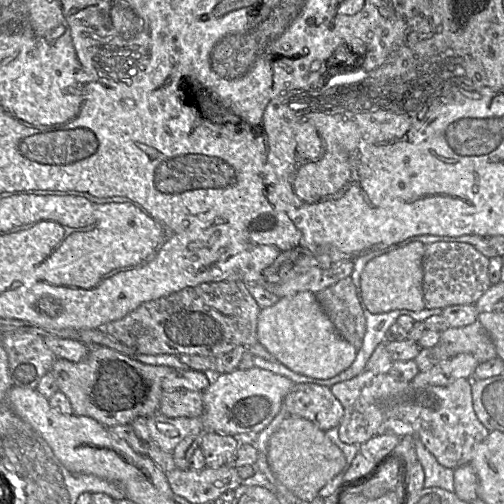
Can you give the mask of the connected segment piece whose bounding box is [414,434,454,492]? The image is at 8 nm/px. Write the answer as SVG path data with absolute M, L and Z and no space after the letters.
M415 434L414 444L417 461L422 465L425 474L424 488L438 487L454 492L454 469L440 465Z

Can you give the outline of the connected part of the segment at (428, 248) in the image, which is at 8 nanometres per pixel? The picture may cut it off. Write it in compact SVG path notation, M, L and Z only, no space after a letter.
M435 242L425 245L422 282L425 308L475 304L492 285L488 266L489 258L468 243Z

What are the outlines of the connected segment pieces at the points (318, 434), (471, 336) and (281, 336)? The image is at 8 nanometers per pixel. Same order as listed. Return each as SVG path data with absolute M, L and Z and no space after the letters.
M288 416L272 434L268 443L268 461L278 480L306 503L347 468L342 450L311 421Z
M476 320L464 327L448 327L440 333L438 343L450 357L461 353L473 355L479 363L497 358L496 347L483 325Z
M302 291L280 298L274 305L261 309L257 340L278 362L290 370L316 379L332 378L349 368L357 350L336 330L319 304L316 294Z

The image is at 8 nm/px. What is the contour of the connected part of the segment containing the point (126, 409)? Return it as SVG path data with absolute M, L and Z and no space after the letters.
M105 346L88 347L89 352L84 360L71 362L57 358L50 370L58 390L69 399L73 414L91 417L103 426L111 427L130 424L137 417L150 417L159 411L164 392L163 379L177 369L144 364Z

